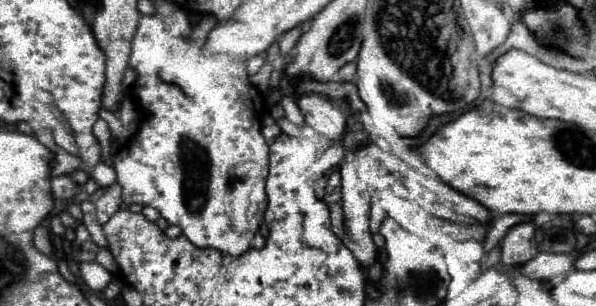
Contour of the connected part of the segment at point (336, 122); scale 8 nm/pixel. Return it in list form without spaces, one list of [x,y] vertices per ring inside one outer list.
[[[303,93],[297,97],[297,107],[301,109],[305,123],[311,125],[317,133],[325,135],[327,139],[337,139],[343,135],[345,115],[325,97],[315,93]]]

